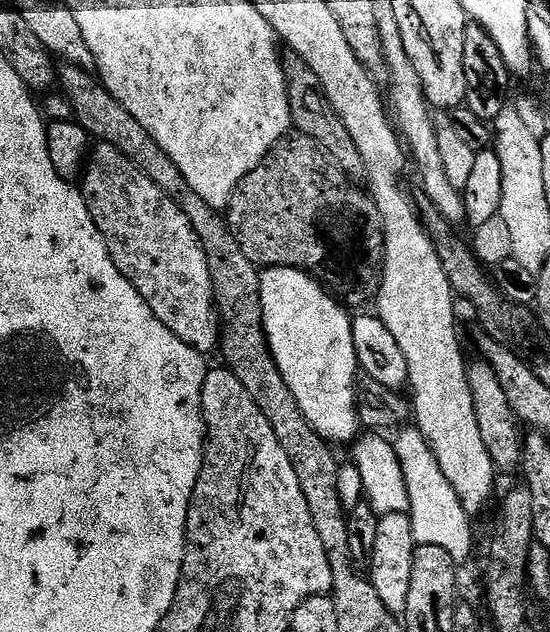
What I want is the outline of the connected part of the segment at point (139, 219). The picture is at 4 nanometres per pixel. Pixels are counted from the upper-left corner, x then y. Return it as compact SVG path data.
M99 143L90 150L81 178L81 192L117 271L121 271L121 275L133 283L137 295L141 295L141 299L145 299L149 305L149 311L153 311L153 315L157 315L157 319L161 319L161 323L165 323L165 327L169 327L169 331L173 331L181 343L204 355L215 353L221 345L215 288L210 279L205 251L181 207L177 207L177 203L173 203L173 199L169 199L169 195L165 195L165 191L161 191L161 187L157 187L149 175L133 167L133 163L121 155L116 145Z

